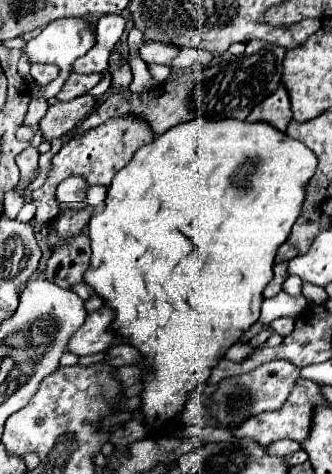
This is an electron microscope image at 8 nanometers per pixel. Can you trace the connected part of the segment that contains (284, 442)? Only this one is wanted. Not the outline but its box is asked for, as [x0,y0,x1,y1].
[267,439,301,457]

